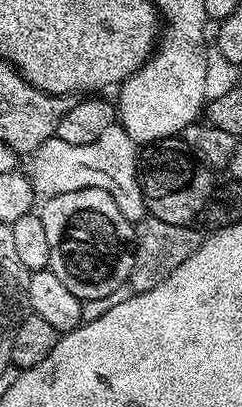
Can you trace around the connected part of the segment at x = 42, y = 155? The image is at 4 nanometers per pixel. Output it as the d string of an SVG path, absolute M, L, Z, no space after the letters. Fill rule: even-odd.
M121 125L105 129L105 133L101 133L101 137L89 145L69 145L69 141L50 139L30 156L31 184L43 197L73 193L77 189L105 189L105 193L117 201L117 209L125 213L128 221L136 224L147 215L147 206L143 200L141 159L135 156L135 151L137 144Z

